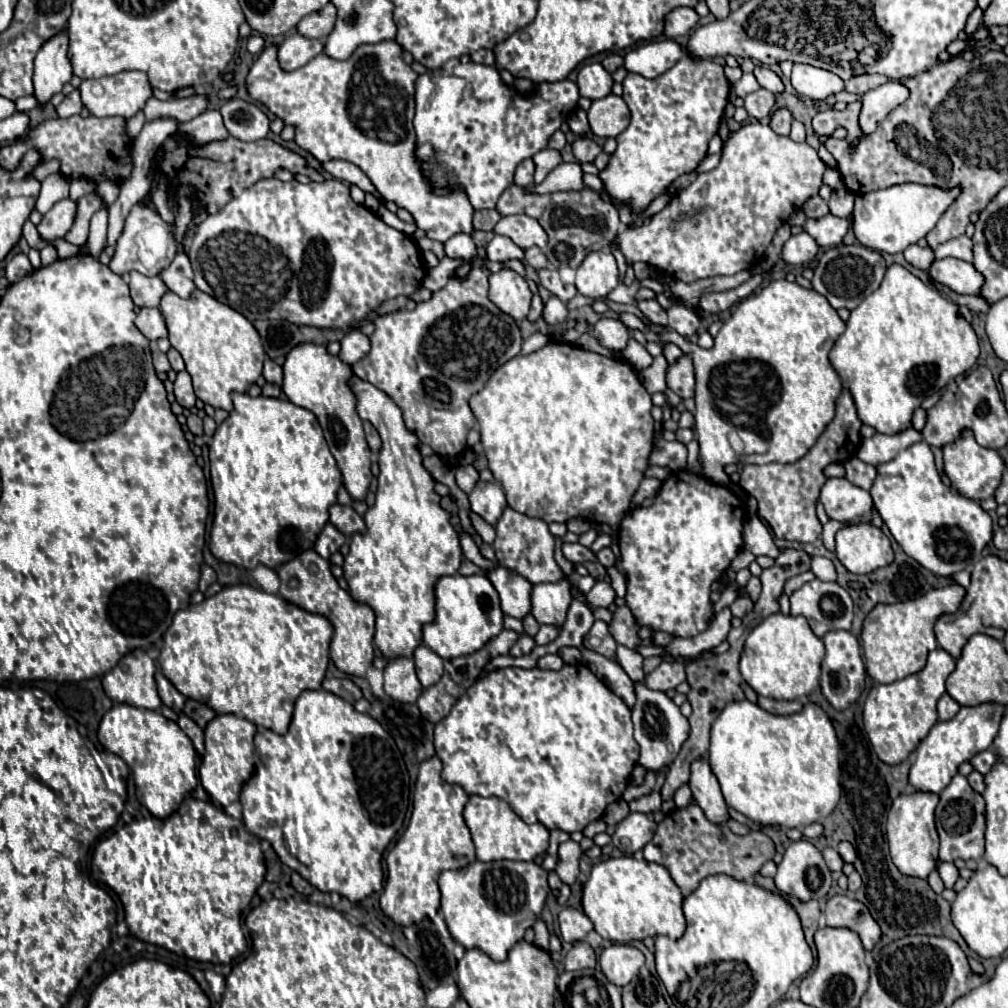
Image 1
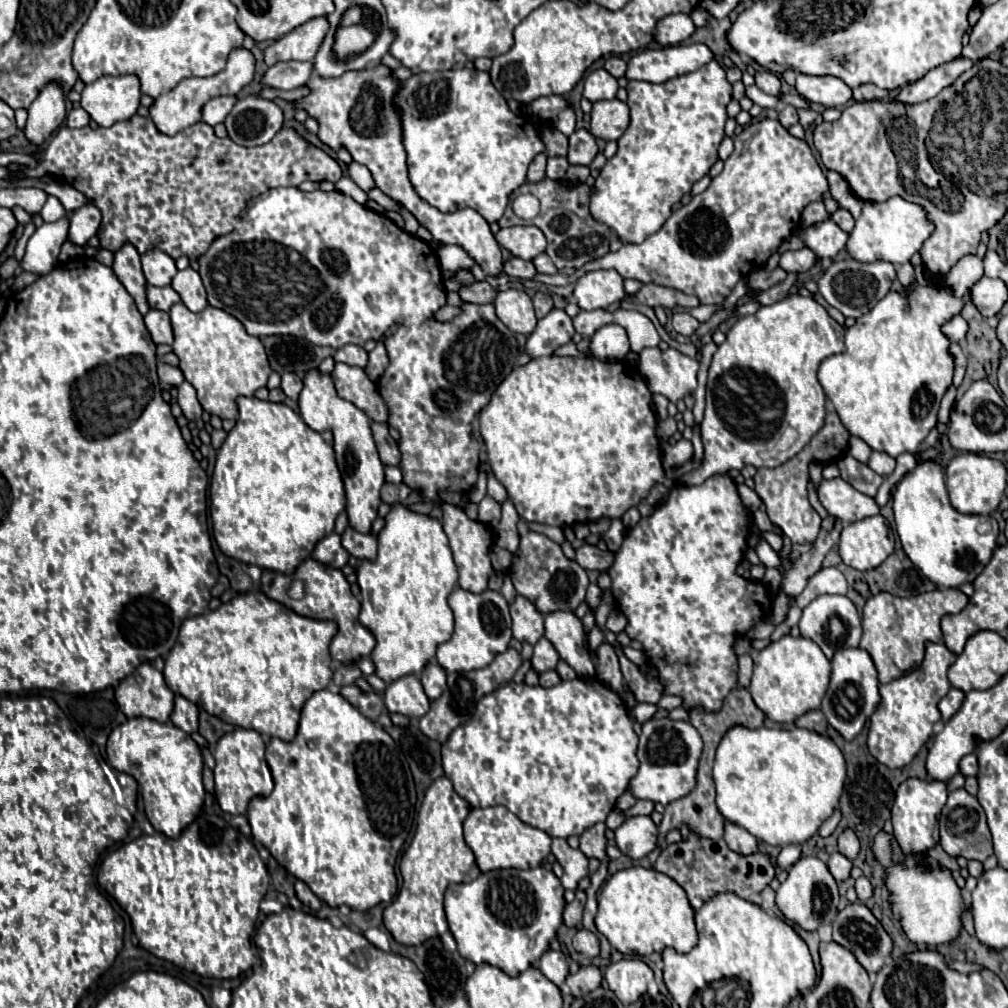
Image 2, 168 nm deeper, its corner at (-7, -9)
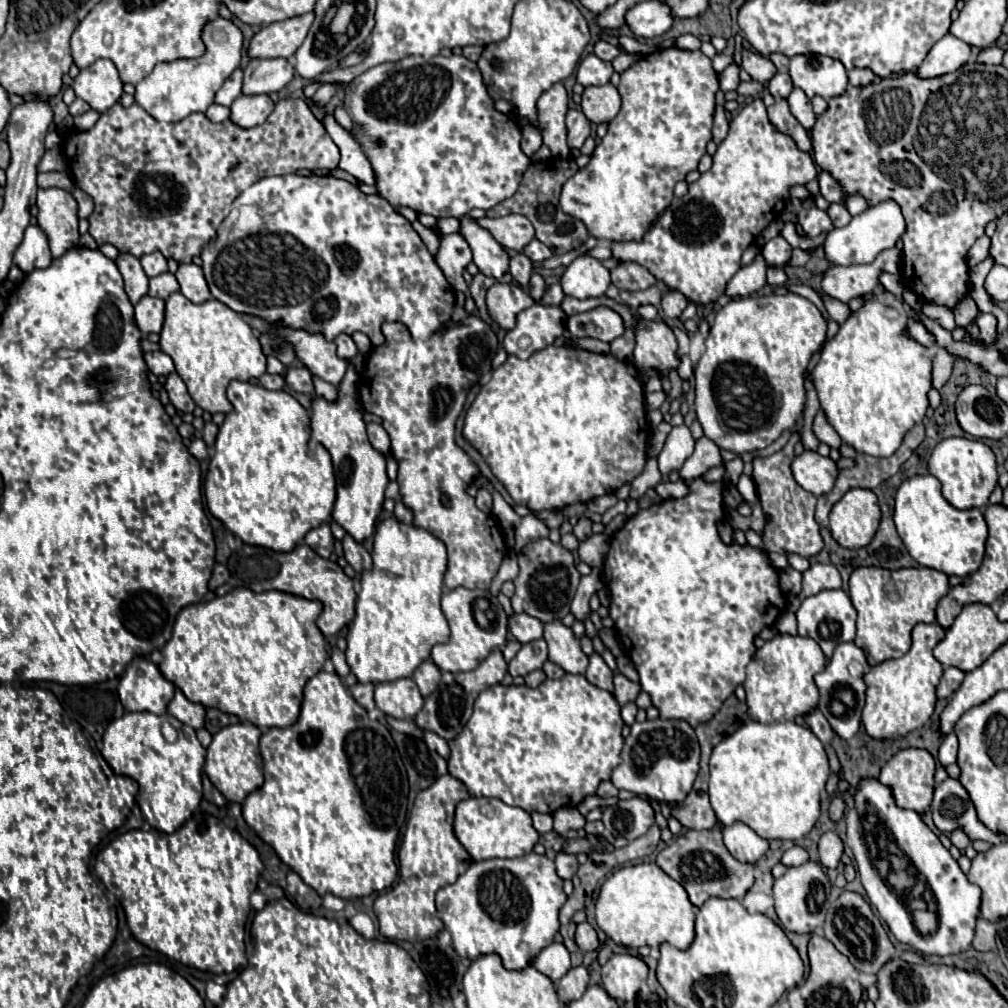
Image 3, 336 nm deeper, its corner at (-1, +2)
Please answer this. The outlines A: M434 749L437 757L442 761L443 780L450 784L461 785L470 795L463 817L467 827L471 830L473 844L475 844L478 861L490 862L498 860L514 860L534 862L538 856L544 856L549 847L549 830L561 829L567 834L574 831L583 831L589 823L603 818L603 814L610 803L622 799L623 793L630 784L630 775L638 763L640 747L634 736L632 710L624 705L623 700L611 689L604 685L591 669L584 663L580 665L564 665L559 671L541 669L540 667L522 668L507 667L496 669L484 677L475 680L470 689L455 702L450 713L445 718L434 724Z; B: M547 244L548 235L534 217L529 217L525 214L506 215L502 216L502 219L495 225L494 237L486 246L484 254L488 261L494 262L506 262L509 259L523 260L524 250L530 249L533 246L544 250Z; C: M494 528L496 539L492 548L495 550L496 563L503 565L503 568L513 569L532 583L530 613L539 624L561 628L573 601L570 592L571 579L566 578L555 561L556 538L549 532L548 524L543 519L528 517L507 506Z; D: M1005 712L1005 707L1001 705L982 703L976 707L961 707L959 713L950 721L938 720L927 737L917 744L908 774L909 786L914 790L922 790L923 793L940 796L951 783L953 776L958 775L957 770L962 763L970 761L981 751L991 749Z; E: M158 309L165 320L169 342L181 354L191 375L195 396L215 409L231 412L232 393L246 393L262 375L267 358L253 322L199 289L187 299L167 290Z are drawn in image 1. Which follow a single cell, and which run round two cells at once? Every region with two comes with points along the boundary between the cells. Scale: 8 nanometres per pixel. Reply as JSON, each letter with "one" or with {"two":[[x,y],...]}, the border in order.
{"A":{"two":[[470,796],[472,794],[498,796],[526,822],[540,822],[548,830]]},"B":{"two":[[494,234],[508,236],[523,250]]},"C":{"two":[[565,578],[554,582],[532,584]]},"D":"one","E":"one"}

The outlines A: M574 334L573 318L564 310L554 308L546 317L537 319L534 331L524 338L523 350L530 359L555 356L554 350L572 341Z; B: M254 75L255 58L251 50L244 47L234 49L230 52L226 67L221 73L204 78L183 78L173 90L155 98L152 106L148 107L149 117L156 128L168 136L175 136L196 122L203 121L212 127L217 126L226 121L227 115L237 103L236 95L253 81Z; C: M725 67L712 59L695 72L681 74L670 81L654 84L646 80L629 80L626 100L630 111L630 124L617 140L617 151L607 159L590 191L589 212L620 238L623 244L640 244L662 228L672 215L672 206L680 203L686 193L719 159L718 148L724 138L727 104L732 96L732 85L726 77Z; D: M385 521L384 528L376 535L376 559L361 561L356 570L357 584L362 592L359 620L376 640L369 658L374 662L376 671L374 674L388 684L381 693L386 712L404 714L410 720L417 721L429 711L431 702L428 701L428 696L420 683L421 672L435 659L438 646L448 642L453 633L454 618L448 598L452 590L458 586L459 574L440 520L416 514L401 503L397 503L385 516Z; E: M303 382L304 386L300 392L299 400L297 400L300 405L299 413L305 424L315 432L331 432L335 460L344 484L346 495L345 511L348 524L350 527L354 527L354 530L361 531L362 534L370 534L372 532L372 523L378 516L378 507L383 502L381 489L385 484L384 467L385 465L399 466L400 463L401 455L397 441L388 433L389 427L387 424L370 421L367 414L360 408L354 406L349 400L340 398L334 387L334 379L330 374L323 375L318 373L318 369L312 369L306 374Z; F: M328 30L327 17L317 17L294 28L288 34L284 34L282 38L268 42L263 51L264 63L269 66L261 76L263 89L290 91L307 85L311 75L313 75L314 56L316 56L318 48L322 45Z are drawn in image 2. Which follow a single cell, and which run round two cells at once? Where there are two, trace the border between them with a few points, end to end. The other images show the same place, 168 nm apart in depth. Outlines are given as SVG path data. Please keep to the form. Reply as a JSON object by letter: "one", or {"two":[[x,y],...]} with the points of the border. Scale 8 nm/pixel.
{"A":"one","B":{"two":[[235,95],[229,94],[213,97],[201,109],[201,120]]},"C":"one","D":{"two":[[418,677],[412,674],[403,675],[388,684]]},"E":{"two":[[371,421],[370,430],[379,460],[384,465]]},"F":{"two":[[312,61],[277,61],[269,67]]}}

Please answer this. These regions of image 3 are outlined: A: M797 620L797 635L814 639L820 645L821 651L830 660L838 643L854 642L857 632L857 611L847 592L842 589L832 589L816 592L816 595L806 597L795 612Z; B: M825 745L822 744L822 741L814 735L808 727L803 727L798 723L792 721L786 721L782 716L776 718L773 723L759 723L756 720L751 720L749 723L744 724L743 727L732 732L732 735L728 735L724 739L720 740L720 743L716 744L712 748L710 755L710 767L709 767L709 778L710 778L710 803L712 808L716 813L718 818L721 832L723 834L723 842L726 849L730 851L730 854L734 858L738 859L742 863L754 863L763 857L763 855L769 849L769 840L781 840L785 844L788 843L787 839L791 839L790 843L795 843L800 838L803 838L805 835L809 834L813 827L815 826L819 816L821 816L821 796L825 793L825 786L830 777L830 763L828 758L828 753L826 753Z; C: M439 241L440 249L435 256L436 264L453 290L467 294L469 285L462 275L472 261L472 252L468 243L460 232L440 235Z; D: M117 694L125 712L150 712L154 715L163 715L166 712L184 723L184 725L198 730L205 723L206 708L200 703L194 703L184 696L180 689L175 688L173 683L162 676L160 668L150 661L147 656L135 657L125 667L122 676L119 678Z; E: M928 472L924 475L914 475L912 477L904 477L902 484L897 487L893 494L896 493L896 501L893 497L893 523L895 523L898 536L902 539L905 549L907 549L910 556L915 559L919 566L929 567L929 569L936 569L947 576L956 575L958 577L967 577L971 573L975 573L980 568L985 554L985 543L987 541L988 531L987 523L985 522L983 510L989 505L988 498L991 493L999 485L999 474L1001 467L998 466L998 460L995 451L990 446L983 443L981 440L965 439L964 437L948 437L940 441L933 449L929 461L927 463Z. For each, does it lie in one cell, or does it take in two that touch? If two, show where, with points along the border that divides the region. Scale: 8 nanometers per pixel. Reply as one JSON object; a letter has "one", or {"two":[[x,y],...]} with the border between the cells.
{"A":"one","B":{"two":[[721,827],[740,820],[768,840]]},"C":"one","D":{"two":[[175,688],[172,697],[167,703],[167,711]]},"E":{"two":[[928,472],[939,482],[941,494],[951,504],[957,508],[976,507],[982,510]]}}

